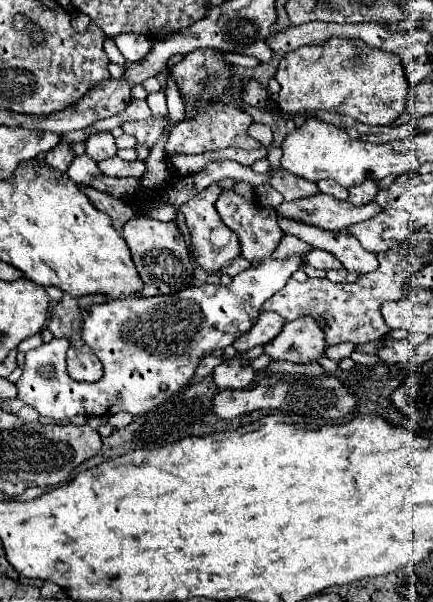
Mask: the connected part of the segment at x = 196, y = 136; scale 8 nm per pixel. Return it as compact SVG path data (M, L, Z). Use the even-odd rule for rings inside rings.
M197 102L197 118L193 122L181 122L181 126L175 126L173 132L169 134L169 140L165 142L165 156L175 156L175 154L205 154L205 152L215 152L223 148L243 148L243 150L253 150L259 148L261 144L253 140L247 134L247 128L251 126L253 118L245 114L243 110L235 106L227 106L223 102L207 102L201 106Z

